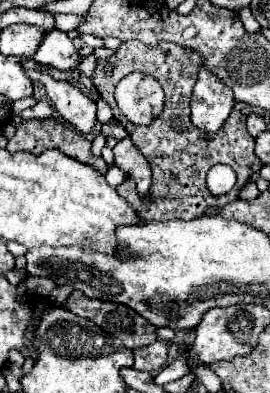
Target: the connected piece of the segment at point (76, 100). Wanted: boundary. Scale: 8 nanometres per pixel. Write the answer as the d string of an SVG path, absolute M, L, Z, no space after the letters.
M44 72L30 76L32 80L40 82L46 88L48 98L52 100L54 108L60 112L60 116L66 122L70 122L84 134L92 132L96 124L96 104L86 94L82 94L74 84L64 80L54 80Z

